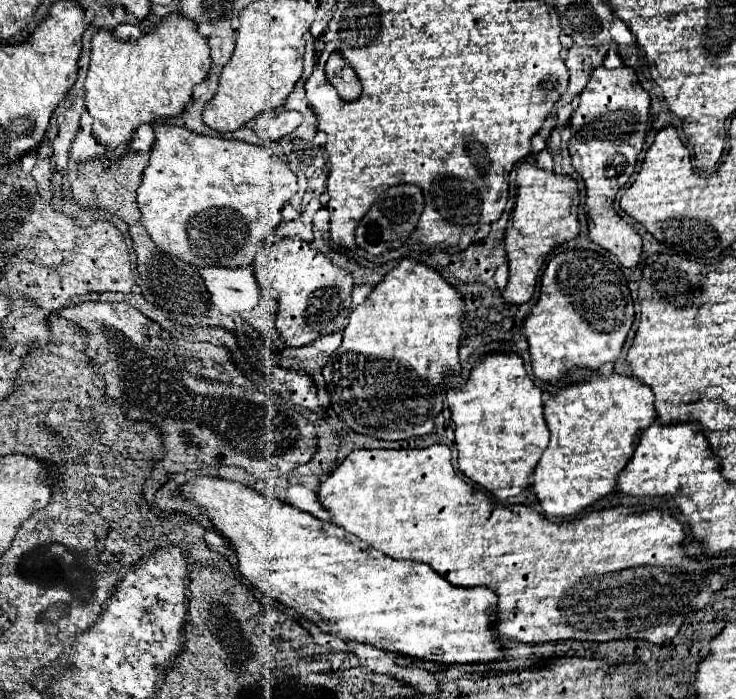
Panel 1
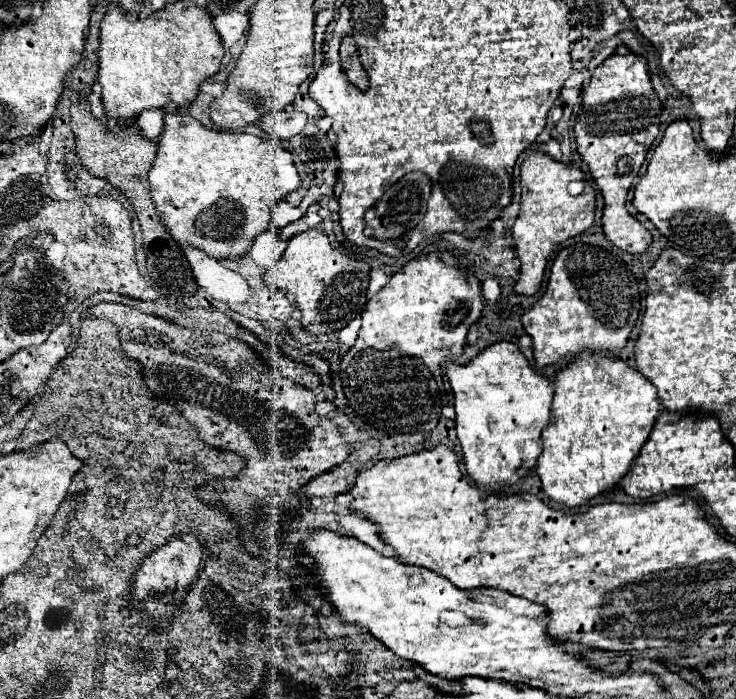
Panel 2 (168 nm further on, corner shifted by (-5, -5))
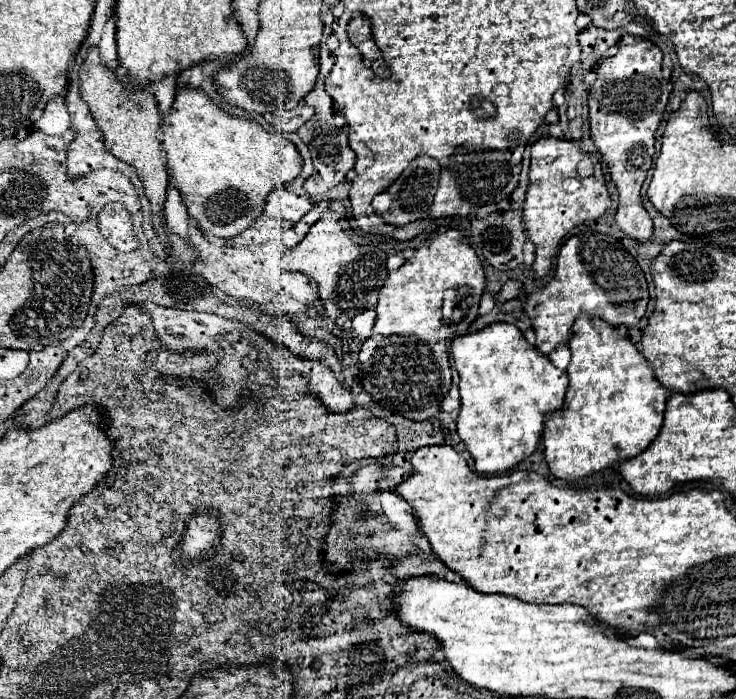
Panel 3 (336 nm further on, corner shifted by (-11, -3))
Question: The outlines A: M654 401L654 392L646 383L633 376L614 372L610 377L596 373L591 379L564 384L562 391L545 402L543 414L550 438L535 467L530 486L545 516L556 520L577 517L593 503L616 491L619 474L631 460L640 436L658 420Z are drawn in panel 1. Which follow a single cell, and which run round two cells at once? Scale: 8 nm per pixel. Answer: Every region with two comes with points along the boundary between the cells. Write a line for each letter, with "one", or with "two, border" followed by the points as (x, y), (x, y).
A: one

